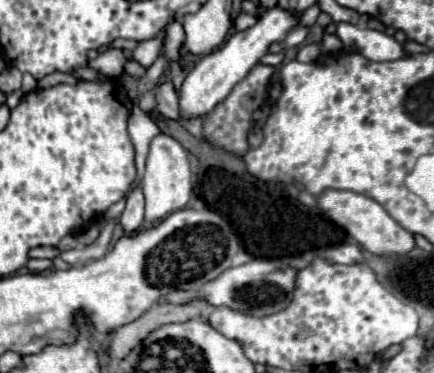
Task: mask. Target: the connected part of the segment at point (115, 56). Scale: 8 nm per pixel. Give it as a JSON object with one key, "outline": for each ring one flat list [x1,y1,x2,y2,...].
{"outline":[[111,48,103,54,99,54,95,60,89,62,89,66,101,74,107,74,109,78,119,78,123,74,123,66,125,66,125,56,121,50]]}

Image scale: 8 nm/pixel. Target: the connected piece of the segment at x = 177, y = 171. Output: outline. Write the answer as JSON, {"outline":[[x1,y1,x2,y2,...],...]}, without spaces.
{"outline":[[157,134,151,140,147,154,147,168,143,174,143,192,145,192,145,224,153,226,171,212,177,212,187,206,191,196,191,170,187,162,185,148,167,134]]}

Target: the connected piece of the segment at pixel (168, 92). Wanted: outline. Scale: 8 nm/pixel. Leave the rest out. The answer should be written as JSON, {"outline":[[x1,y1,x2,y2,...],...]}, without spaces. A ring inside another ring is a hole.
{"outline":[[165,80,155,88,155,102,157,110,171,120,179,120,179,104,177,104,177,92,173,88,171,80]]}

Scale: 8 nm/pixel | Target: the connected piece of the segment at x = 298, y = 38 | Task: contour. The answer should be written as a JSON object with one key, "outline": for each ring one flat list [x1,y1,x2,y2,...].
{"outline":[[295,28,295,30,291,30,291,32,285,36,283,46,285,46,285,48,299,46,299,44,305,40,305,36,307,36,307,34,309,34,309,28]]}

